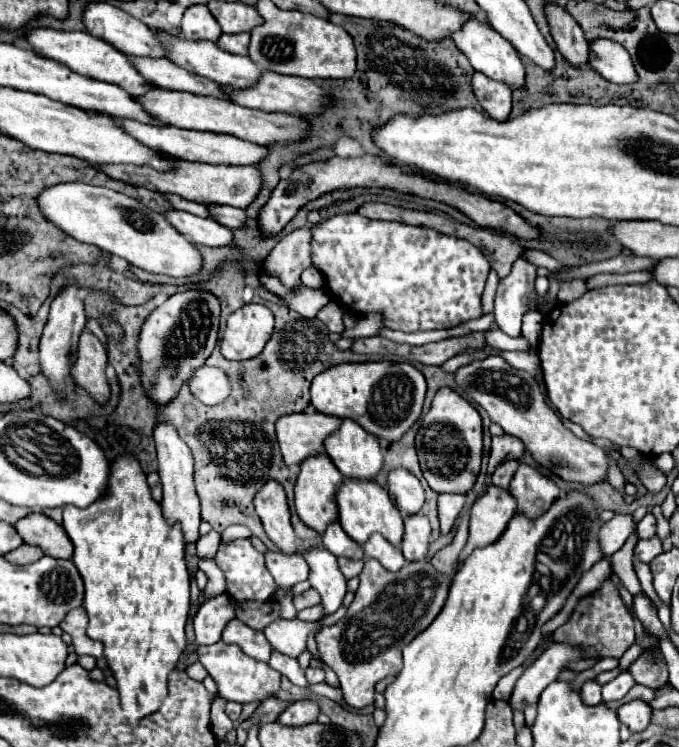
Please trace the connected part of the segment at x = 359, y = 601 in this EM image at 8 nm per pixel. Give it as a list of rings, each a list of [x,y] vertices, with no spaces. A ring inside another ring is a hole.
[[[367,559],[359,579],[361,585],[345,619],[315,635],[321,659],[337,673],[345,701],[355,709],[373,705],[377,681],[401,671],[403,647],[433,623],[451,583],[451,577],[439,575],[429,561],[407,563],[401,571],[391,573],[375,559]]]

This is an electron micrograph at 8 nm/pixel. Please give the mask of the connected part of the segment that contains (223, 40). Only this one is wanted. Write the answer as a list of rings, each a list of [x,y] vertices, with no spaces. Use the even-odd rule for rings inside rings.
[[[237,33],[237,35],[221,35],[217,45],[223,49],[223,51],[229,51],[229,53],[235,53],[235,55],[247,55],[249,53],[249,33]]]

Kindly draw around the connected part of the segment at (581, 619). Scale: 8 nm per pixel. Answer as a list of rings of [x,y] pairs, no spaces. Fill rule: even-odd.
[[[605,581],[597,591],[583,597],[569,621],[555,629],[555,641],[585,645],[589,657],[621,657],[635,643],[635,623],[619,597],[617,587]]]

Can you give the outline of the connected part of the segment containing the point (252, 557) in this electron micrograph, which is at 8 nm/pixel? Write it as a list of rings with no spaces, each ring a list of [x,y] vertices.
[[[235,539],[221,545],[215,555],[227,577],[227,593],[237,601],[269,601],[275,581],[265,567],[263,553],[255,551],[249,539]]]

